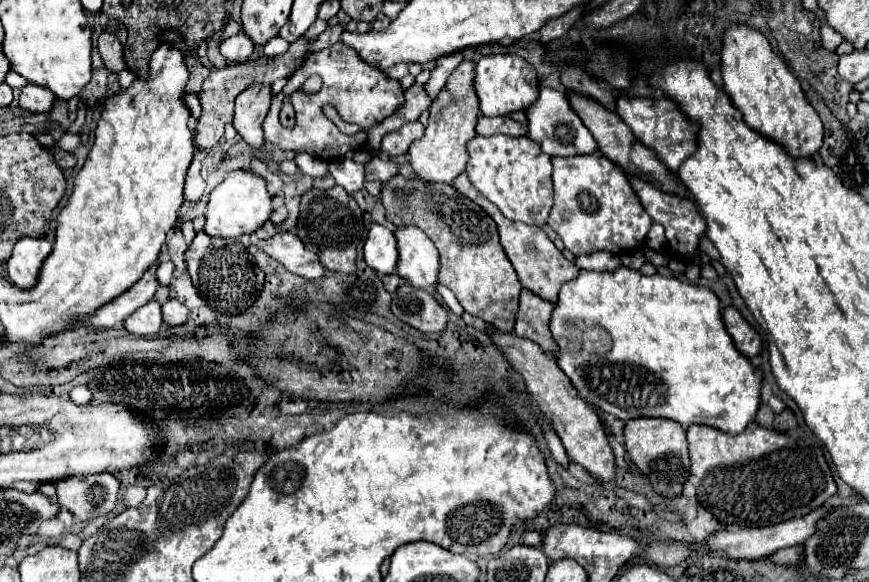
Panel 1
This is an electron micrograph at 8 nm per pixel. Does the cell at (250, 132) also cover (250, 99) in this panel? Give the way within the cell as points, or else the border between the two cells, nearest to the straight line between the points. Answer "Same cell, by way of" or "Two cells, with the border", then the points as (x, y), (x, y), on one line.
Same cell, by way of (246, 105)

